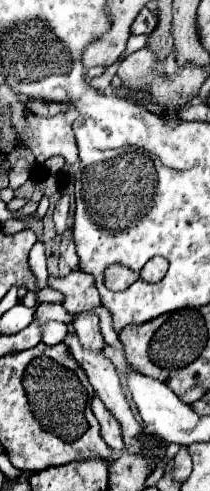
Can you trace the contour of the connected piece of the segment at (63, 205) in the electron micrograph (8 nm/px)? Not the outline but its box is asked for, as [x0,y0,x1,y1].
[53,194,69,236]

